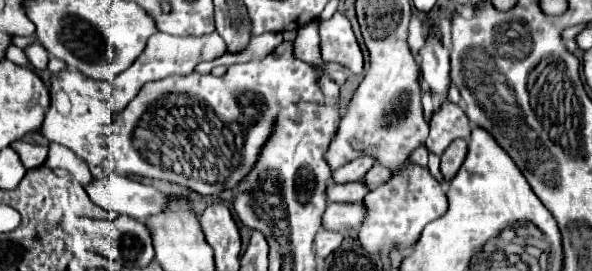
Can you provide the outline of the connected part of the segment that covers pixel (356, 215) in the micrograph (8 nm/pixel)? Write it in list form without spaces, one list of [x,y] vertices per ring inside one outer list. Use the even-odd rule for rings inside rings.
[[[328,203],[326,213],[322,217],[322,227],[332,231],[348,231],[358,229],[366,219],[366,205],[364,203]]]

